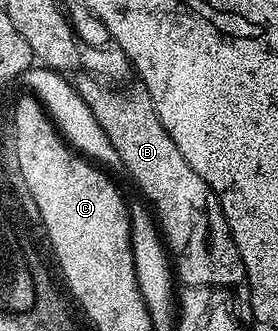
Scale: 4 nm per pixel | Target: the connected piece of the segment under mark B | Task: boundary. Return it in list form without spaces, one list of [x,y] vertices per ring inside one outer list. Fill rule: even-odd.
[[[80,73],[80,76],[74,79],[74,86],[82,101],[86,101],[90,113],[94,113],[98,125],[102,125],[110,145],[114,145],[120,158],[121,168],[125,172],[128,170],[129,177],[140,186],[141,193],[145,195],[143,198],[150,204],[155,221],[162,232],[163,242],[170,252],[175,278],[179,282],[181,279],[185,288],[229,289],[228,287],[236,287],[239,283],[241,286],[246,279],[244,262],[238,253],[238,245],[234,245],[230,225],[220,208],[220,199],[210,189],[210,185],[206,185],[206,181],[202,181],[202,177],[198,177],[198,173],[190,169],[190,161],[186,161],[186,157],[178,153],[178,145],[174,145],[162,121],[158,121],[158,113],[154,109],[152,99],[148,96],[148,90],[143,85],[135,85],[136,87],[128,85],[122,89],[125,91],[122,91],[88,73]]]

